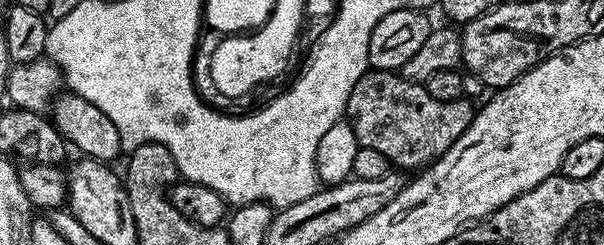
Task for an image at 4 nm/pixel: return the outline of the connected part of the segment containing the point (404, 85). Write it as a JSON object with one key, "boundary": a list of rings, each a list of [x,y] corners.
{"boundary":[[[369,70],[362,78],[358,78],[354,90],[350,90],[346,123],[354,130],[356,140],[362,148],[378,150],[378,154],[387,158],[389,165],[400,170],[423,170],[439,158],[468,129],[473,115],[474,104],[471,99],[461,98],[454,102],[438,102],[438,98],[433,98],[424,89],[423,83],[407,80],[399,71]]]}

